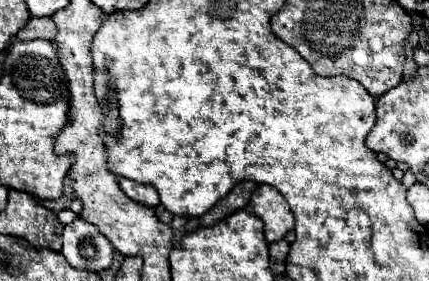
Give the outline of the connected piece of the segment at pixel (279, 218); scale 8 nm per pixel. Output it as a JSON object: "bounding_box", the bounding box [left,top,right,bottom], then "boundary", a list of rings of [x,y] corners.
{"bounding_box":[249,184,293,242],"boundary":[[[259,184],[251,194],[249,210],[263,220],[267,242],[281,240],[289,230],[293,230],[293,212],[289,210],[289,204],[281,192],[273,186]]]}

